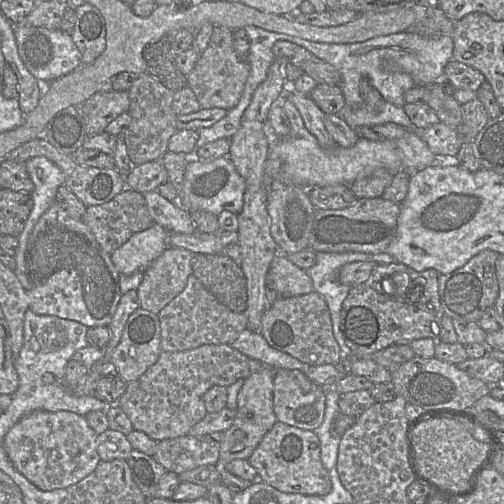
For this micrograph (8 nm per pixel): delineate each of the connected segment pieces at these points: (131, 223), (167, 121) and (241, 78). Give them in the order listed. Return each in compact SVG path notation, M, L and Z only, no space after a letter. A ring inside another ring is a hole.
M127 187L108 202L88 206L83 222L90 228L101 248L108 254L121 247L133 234L146 230L154 223L143 194Z
M148 72L140 74L128 90L131 122L122 135L133 166L158 160L168 151L170 138L178 131L177 115L172 108L174 92Z
M214 26L207 48L187 75L187 83L201 109L223 108L229 111L238 104L249 72L247 61L241 60L234 50L233 31L224 26Z

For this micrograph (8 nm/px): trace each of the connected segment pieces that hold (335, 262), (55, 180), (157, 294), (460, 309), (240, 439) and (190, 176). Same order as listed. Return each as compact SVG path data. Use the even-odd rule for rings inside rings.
M316 252L315 264L305 270L312 279L314 291L327 303L333 335L344 357L349 357L349 354L340 329L340 318L343 302L351 287L339 282L338 273L345 264L371 260L372 256L361 252Z
M44 156L28 159L25 166L34 183L31 192L34 205L21 232L29 232L28 240L38 219L55 202L57 190L64 185L65 176L56 164Z
M167 247L144 271L137 289L140 308L158 314L178 296L192 274L194 255L180 247Z
M483 250L473 256L464 266L449 273L439 275L439 296L444 314L452 320L479 322L489 307L493 307L499 294L496 276L496 261L499 253Z
M266 367L245 381L237 398L237 415L232 426L224 432L220 445L219 464L224 466L235 459L248 460L265 434L277 422L273 410L275 368Z
M228 156L203 163L191 157L184 175L184 201L187 211L206 211L218 216L222 211L239 214L243 208L246 183Z

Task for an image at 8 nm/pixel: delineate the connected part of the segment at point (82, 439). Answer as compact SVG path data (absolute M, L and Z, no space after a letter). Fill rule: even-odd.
M33 411L22 417L6 433L2 447L13 466L42 491L67 488L91 474L100 458L97 452L98 435L90 428L86 418L70 411Z

